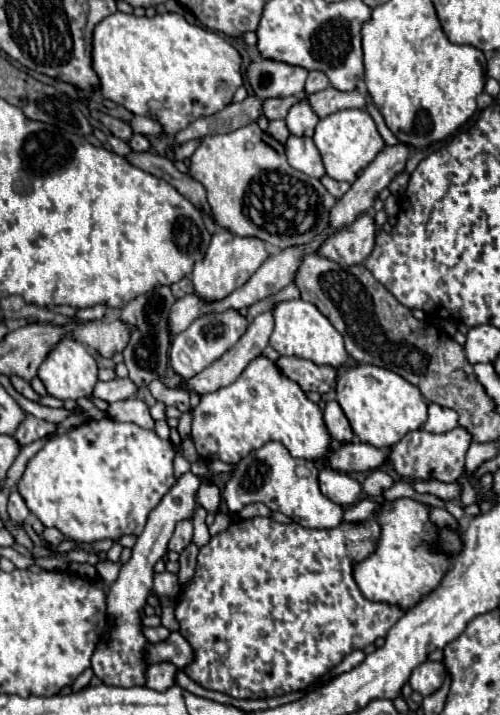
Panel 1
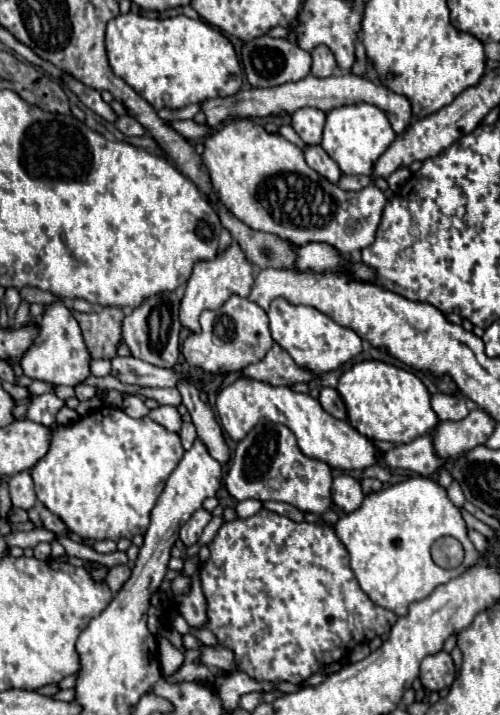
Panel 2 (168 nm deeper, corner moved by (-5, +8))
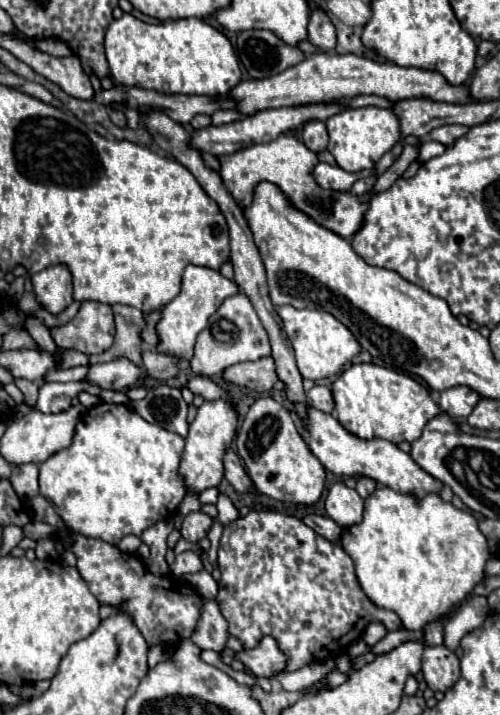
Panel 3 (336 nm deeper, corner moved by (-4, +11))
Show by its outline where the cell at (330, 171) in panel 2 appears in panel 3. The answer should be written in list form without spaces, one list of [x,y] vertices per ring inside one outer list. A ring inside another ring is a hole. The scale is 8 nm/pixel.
[[[319,163],[313,171],[313,177],[317,181],[317,185],[321,189],[331,189],[331,191],[349,191],[351,185],[365,177],[375,175],[375,170],[369,169],[358,173],[350,173],[349,171],[343,171],[341,167],[331,167],[327,163]]]

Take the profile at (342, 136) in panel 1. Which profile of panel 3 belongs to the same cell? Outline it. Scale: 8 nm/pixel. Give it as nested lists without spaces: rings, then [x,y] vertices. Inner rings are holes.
[[[363,107],[363,109],[347,109],[343,113],[337,113],[327,119],[327,131],[329,131],[329,147],[327,151],[335,157],[337,165],[347,171],[365,171],[373,169],[375,163],[391,151],[391,147],[401,139],[399,119],[389,109],[379,107]]]

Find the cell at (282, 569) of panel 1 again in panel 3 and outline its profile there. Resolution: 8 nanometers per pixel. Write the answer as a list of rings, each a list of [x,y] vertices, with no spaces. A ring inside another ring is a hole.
[[[251,511],[243,519],[225,525],[219,541],[219,571],[219,607],[229,621],[229,633],[235,635],[245,649],[255,647],[263,633],[271,633],[289,657],[287,671],[297,671],[313,661],[335,659],[351,643],[355,643],[355,639],[359,639],[371,621],[381,621],[387,631],[401,627],[401,619],[393,611],[379,609],[361,591],[353,561],[343,547],[329,543],[301,519],[283,513]]]

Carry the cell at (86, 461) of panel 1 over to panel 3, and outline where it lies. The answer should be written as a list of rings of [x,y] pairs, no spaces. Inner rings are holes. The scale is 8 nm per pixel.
[[[95,405],[85,411],[81,421],[77,423],[73,443],[39,465],[41,495],[55,505],[57,515],[75,533],[117,545],[125,535],[139,537],[147,527],[155,525],[161,519],[167,519],[177,511],[185,495],[185,483],[179,475],[183,447],[183,437],[159,425],[147,423],[127,405]]]

